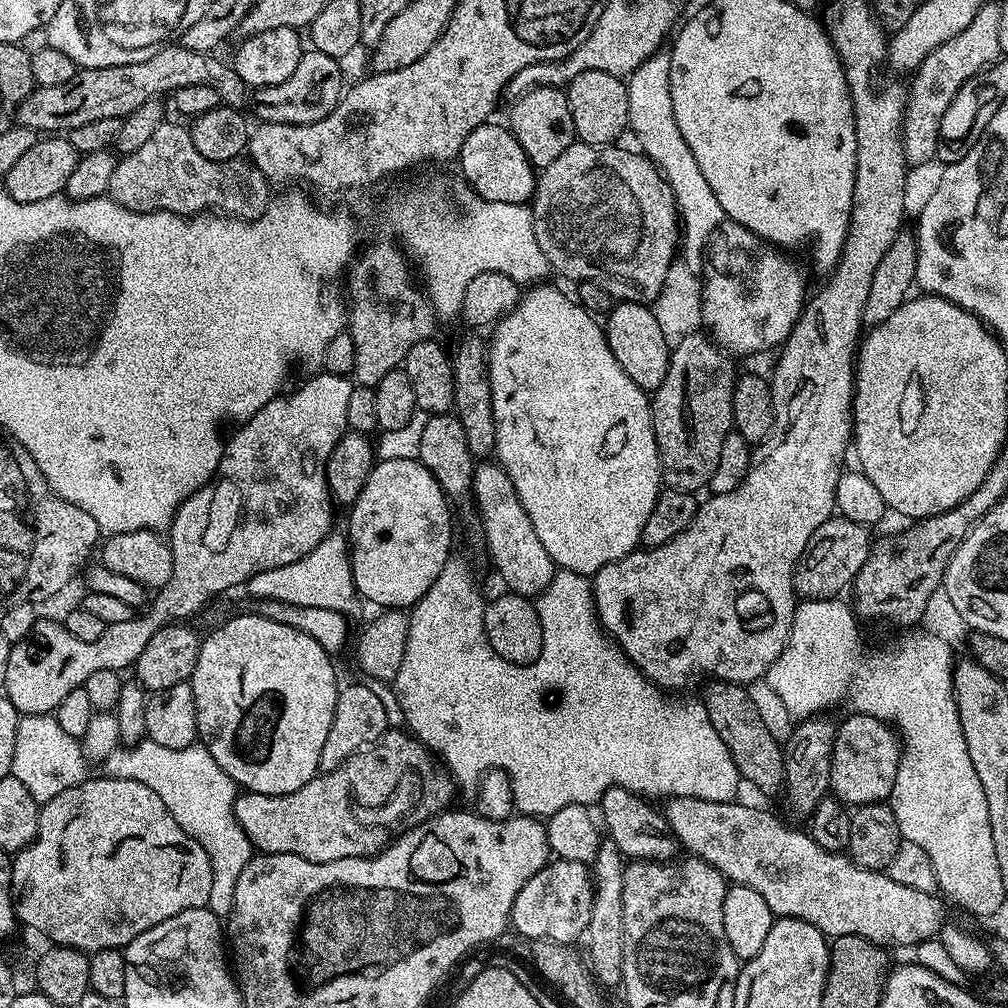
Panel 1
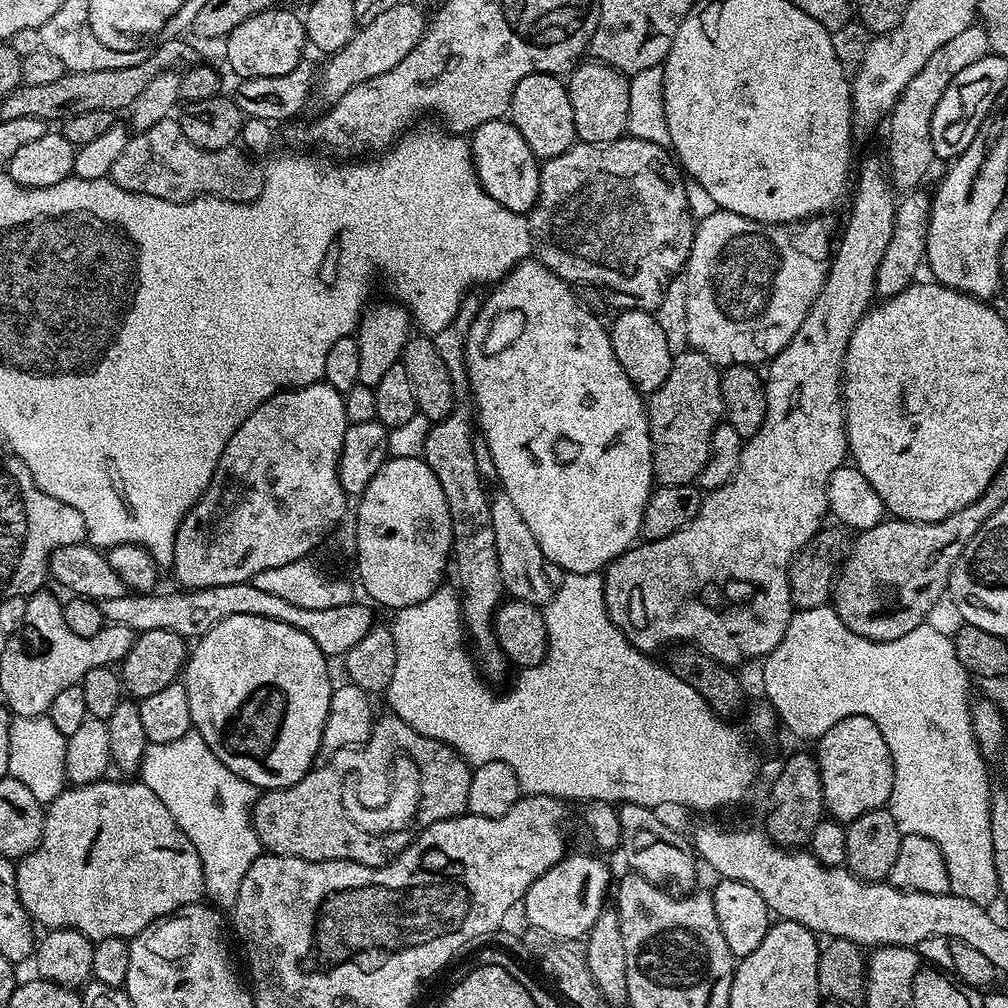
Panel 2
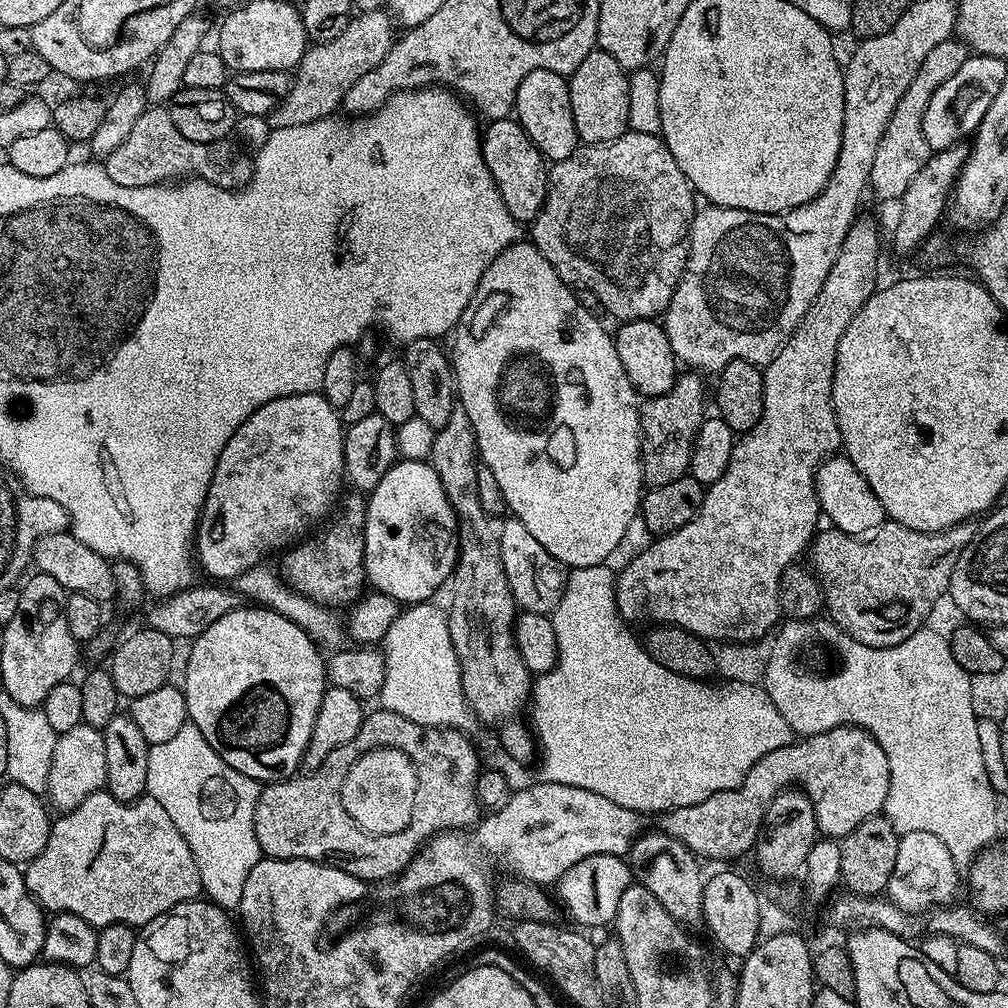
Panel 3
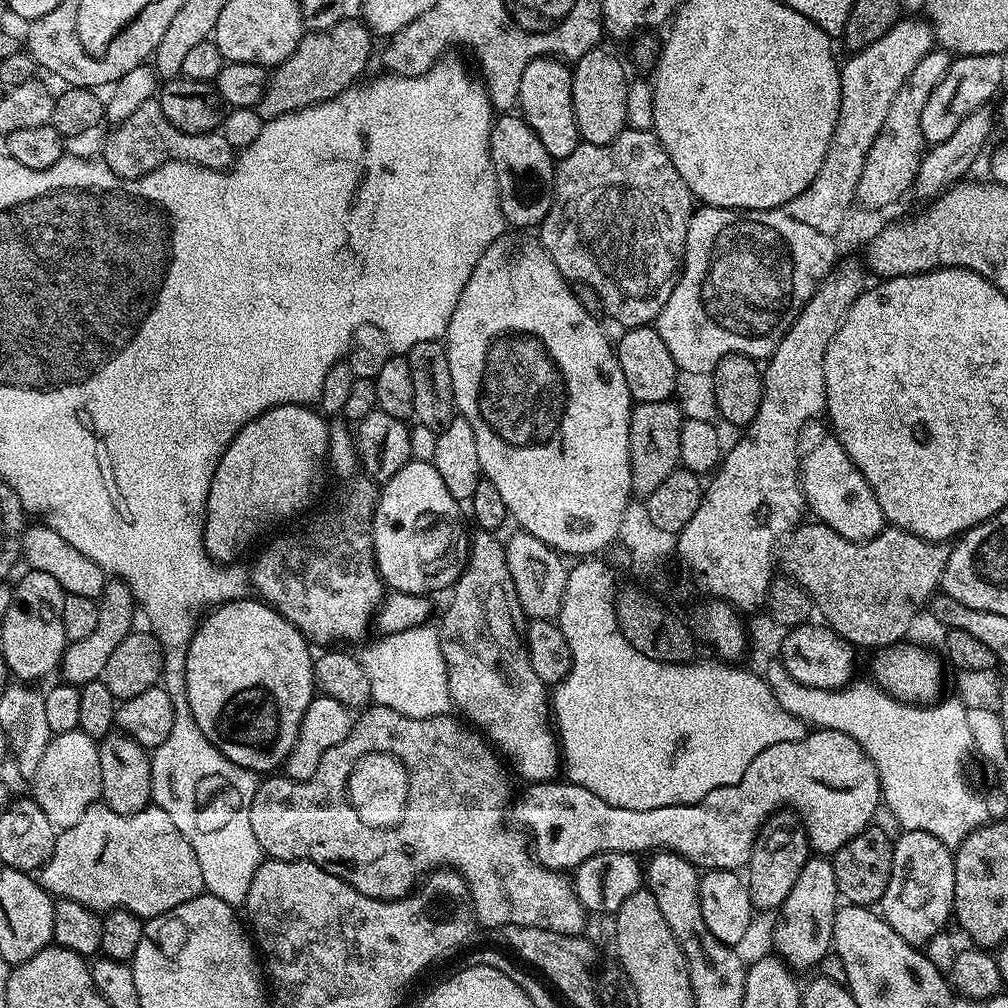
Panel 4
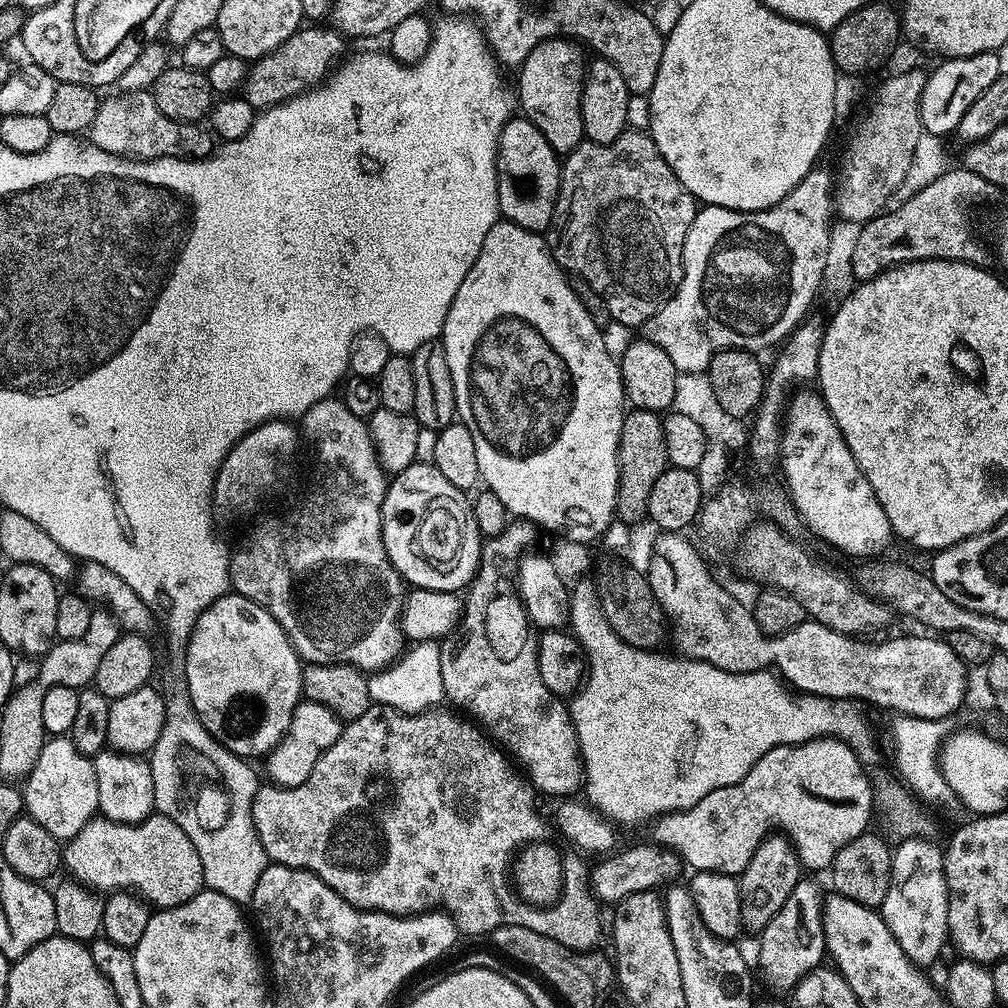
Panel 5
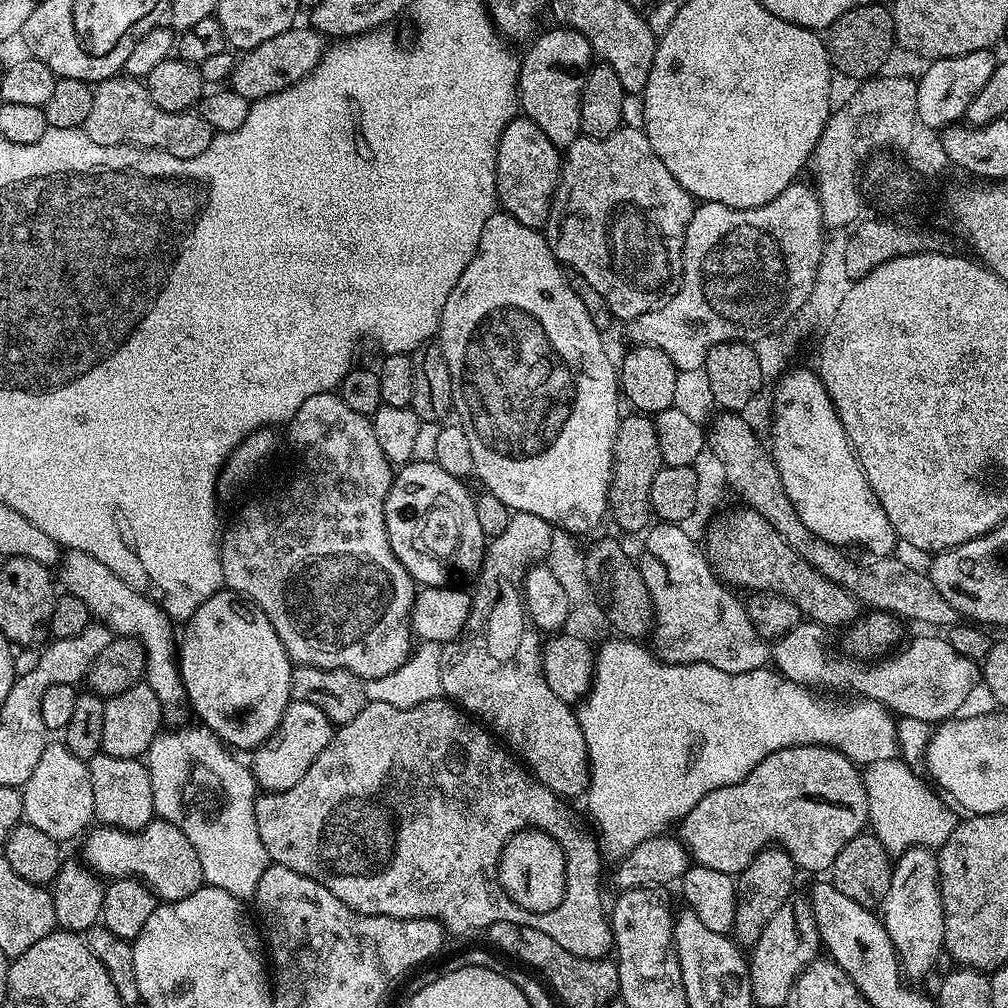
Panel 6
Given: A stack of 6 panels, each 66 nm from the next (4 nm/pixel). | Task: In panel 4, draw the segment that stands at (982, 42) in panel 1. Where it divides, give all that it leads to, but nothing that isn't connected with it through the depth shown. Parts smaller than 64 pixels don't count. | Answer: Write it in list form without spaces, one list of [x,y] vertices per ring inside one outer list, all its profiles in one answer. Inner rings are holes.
[[[933,50],[910,70],[910,78],[898,90],[894,102],[890,106],[890,112],[884,122],[862,170],[862,176],[856,187],[855,199],[863,207],[878,208],[886,203],[894,203],[901,199],[903,192],[906,193],[913,187],[916,171],[919,170],[921,157],[926,151],[926,141],[922,134],[922,109],[930,94],[934,94],[934,86],[946,78],[950,70],[953,57],[943,50]]]

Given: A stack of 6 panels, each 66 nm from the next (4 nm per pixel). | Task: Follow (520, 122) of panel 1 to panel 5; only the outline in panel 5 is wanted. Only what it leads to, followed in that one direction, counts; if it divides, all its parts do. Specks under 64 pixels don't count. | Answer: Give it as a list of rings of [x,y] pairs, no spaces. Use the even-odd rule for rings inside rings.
[[[567,38],[547,40],[534,46],[534,50],[530,50],[530,54],[518,68],[523,119],[542,130],[542,138],[550,142],[557,154],[572,152],[586,140],[582,126],[582,86],[586,60],[585,57],[580,57],[579,50],[581,51]]]

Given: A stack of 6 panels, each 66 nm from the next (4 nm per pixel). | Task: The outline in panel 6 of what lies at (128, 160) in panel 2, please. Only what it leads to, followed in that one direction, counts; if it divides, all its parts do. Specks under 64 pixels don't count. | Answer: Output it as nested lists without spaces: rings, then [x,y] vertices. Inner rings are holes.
[[[139,79],[101,80],[95,85],[92,97],[94,106],[90,106],[90,114],[82,130],[102,146],[131,144],[138,148],[169,152],[178,158],[194,158],[202,154],[202,150],[206,150],[212,141],[214,129],[204,121],[203,115],[192,110],[183,114],[167,112],[154,106],[147,87]]]

